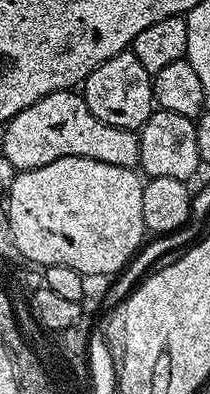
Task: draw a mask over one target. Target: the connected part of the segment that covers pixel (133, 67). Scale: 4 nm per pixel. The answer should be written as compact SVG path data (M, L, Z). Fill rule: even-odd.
M131 50L115 54L115 58L107 58L83 81L83 95L91 114L99 118L99 122L107 122L107 126L140 130L147 118L155 110L153 98L153 77L143 70L139 58Z

